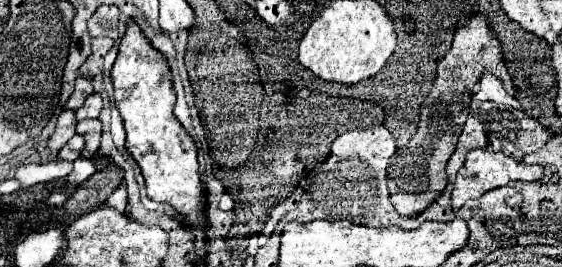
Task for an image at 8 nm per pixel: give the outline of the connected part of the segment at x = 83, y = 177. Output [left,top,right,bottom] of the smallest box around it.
[64,158,96,186]

